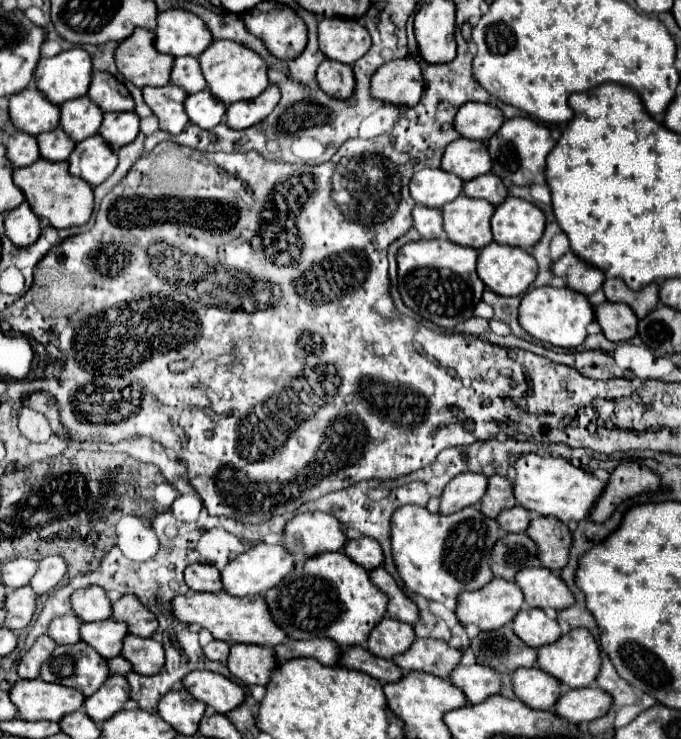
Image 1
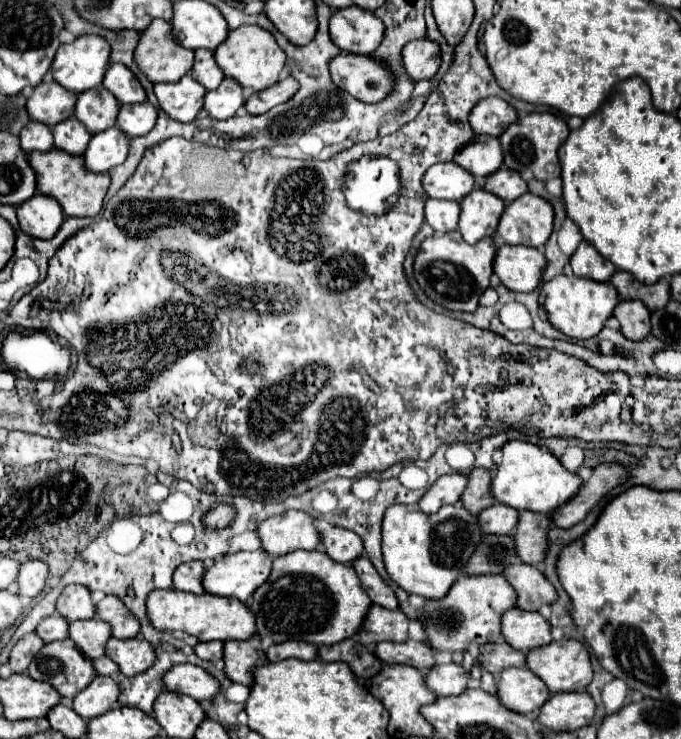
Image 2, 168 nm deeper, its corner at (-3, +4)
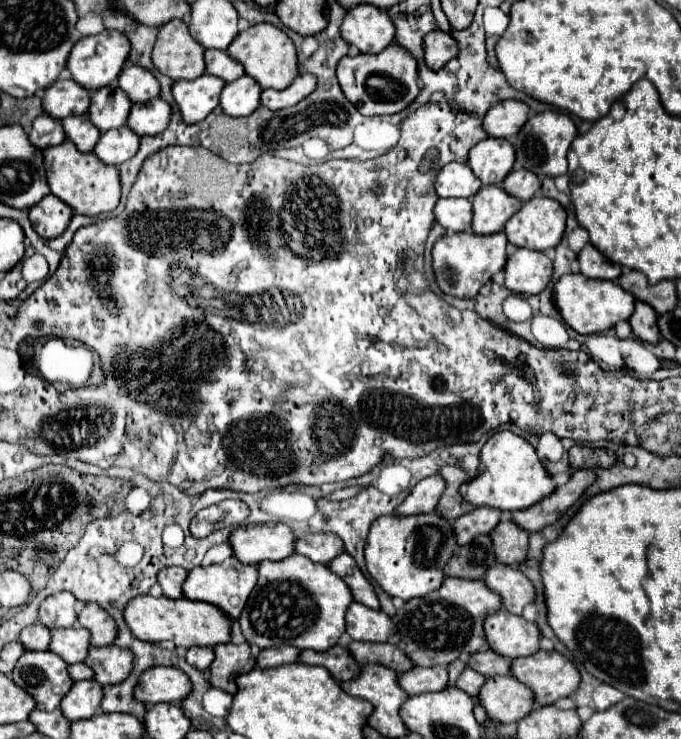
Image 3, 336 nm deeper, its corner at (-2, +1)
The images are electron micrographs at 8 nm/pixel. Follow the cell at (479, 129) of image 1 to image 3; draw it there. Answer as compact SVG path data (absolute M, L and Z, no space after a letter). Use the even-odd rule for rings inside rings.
M500 101L492 105L484 117L484 131L490 137L512 137L522 129L526 123L528 107L520 101Z

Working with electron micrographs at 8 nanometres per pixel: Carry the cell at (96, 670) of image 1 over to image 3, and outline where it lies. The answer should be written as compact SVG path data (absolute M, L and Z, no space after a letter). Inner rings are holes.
M26 651L16 663L12 679L48 711L58 709L74 685L74 679L68 675L68 663L52 651Z

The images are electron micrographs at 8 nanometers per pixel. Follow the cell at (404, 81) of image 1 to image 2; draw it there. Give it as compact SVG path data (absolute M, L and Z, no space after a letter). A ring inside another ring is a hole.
M429 38L413 40L403 48L403 64L415 82L433 78L441 66L441 48Z

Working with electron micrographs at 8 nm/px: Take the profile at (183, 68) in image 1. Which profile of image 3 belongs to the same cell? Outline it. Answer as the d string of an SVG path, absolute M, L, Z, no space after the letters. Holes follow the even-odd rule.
M206 49L204 61L206 61L206 73L216 75L224 83L230 83L230 81L234 81L234 79L244 75L242 65L238 61L234 61L226 51Z

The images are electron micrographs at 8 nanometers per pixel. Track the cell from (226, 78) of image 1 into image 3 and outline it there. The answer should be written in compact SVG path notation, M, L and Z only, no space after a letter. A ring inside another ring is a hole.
M258 23L246 31L240 31L226 51L230 57L244 65L244 73L250 75L262 89L286 89L298 75L294 43L286 37L286 33L270 23Z

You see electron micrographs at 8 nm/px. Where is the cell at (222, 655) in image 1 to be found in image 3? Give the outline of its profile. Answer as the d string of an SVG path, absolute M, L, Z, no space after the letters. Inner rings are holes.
M190 647L186 653L186 661L196 669L206 669L214 661L214 651L210 647Z

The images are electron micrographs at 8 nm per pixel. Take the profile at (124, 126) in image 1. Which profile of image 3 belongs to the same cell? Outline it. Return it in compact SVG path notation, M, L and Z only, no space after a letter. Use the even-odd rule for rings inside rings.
M152 99L150 103L132 105L126 125L140 137L144 135L158 135L166 129L170 121L170 105L162 99Z

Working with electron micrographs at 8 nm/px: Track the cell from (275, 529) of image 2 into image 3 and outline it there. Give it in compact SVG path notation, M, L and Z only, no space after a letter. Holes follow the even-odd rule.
M286 523L244 525L230 535L234 557L242 563L260 563L264 559L280 561L294 553L296 537Z

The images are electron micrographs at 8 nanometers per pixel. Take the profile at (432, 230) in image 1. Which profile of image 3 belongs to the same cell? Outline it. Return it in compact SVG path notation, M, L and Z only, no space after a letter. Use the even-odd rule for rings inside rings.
M438 199L434 207L436 221L446 233L470 231L470 201L468 199Z

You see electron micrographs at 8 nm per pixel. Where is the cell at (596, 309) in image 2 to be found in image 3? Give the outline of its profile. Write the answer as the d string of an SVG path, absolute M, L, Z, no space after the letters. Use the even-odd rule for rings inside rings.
M580 273L562 275L554 285L554 303L564 319L564 323L580 335L604 333L612 329L618 321L626 321L634 311L634 297L618 287L616 281L598 281L588 279Z

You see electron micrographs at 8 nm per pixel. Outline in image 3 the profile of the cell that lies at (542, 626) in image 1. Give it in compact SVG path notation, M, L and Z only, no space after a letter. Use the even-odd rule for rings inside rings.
M506 609L486 617L484 631L490 649L508 659L526 657L540 649L538 625L534 621L526 621L524 617L510 615Z

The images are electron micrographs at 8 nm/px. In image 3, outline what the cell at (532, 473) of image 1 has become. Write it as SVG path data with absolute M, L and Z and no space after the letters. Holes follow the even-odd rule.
M512 431L494 433L482 447L480 461L482 465L478 469L478 477L460 487L462 497L474 505L486 505L500 511L518 511L540 503L556 489L556 483L538 459L534 447Z

